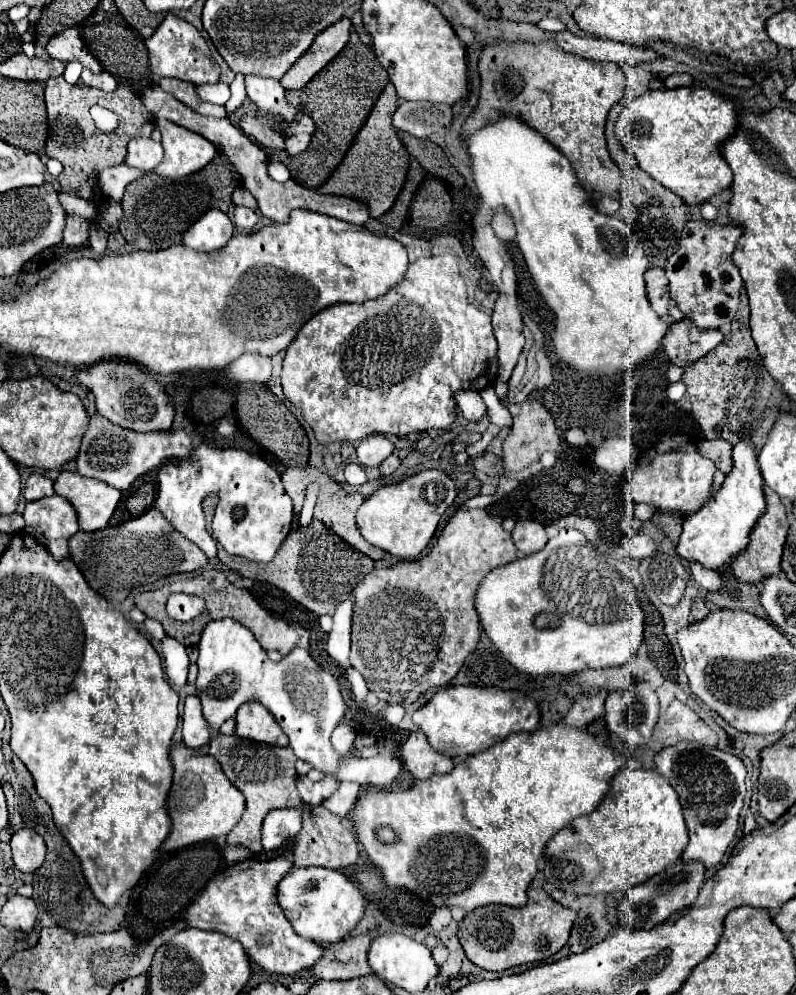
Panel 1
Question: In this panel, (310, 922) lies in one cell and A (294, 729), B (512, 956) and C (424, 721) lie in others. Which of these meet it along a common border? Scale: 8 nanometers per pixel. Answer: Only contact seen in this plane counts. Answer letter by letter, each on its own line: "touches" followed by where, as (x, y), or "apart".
A: apart
B: apart
C: apart

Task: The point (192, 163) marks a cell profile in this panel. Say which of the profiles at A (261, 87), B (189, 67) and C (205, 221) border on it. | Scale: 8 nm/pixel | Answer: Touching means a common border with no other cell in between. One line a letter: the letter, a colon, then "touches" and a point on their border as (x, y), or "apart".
A: apart
B: apart
C: apart

